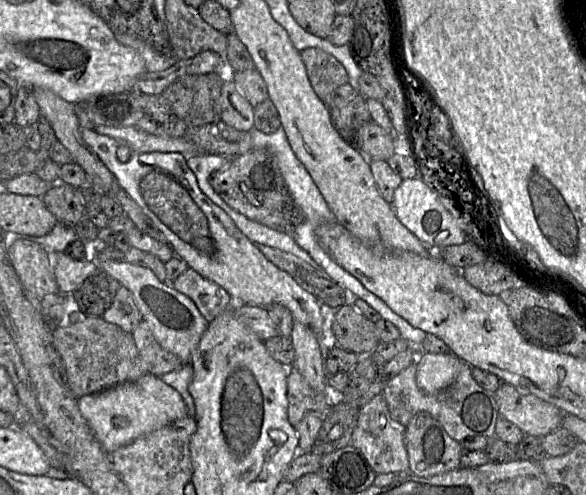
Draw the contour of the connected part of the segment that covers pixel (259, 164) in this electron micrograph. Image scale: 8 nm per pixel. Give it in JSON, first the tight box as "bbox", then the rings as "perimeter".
{"bbox":[209,148,305,235],"perimeter":[[[252,148],[245,154],[232,158],[227,166],[210,175],[209,182],[215,192],[229,207],[243,214],[248,219],[263,224],[271,229],[292,235],[295,228],[305,220],[305,214],[295,205],[289,193],[278,166],[277,159],[265,149]]]}

